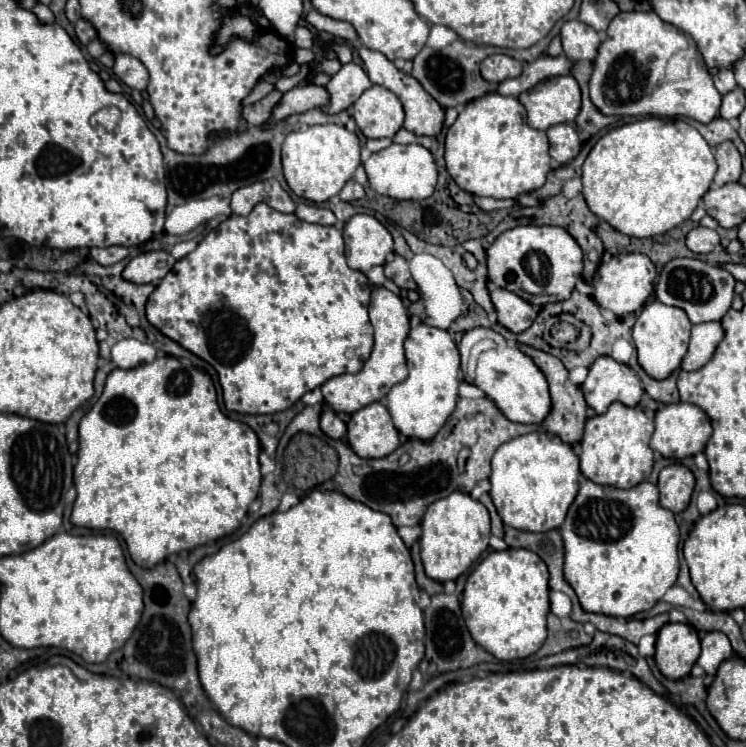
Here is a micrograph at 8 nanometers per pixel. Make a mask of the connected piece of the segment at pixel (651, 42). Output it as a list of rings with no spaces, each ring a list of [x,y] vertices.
[[[622,12],[610,22],[606,36],[590,78],[590,98],[598,110],[620,116],[684,116],[702,124],[718,116],[722,94],[714,88],[701,54],[699,59],[690,61],[686,80],[666,76],[670,56],[676,54],[676,50],[696,47],[682,30],[662,22],[656,12]]]

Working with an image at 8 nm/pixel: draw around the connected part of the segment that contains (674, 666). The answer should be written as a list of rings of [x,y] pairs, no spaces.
[[[666,624],[656,640],[656,664],[668,680],[682,680],[690,674],[700,654],[698,632],[690,624]]]

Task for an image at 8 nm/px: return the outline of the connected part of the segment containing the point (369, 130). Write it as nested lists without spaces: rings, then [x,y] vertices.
[[[370,86],[352,106],[352,118],[366,138],[392,138],[404,122],[404,110],[396,94],[382,86]]]

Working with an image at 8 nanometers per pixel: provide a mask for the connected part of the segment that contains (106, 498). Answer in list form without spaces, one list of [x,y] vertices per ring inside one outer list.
[[[158,356],[152,364],[142,364],[134,370],[114,368],[106,378],[102,396],[92,406],[92,410],[88,414],[84,414],[84,418],[80,420],[78,434],[80,434],[80,438],[78,438],[80,448],[78,448],[78,462],[74,466],[74,486],[76,486],[78,496],[76,496],[70,520],[72,520],[72,524],[82,526],[82,528],[118,532],[126,540],[130,558],[140,568],[154,568],[156,564],[166,560],[166,556],[170,556],[170,554],[178,554],[182,550],[196,548],[200,544],[206,544],[206,540],[218,540],[218,538],[230,534],[232,530],[236,530],[240,526],[240,520],[246,516],[248,506],[258,496],[258,488],[260,488],[260,480],[262,480],[260,464],[258,464],[258,454],[260,454],[258,436],[254,434],[254,430],[248,424],[230,420],[220,412],[218,400],[216,400],[216,390],[214,390],[214,384],[208,374],[204,374],[196,368],[184,368],[182,362],[172,356]]]

